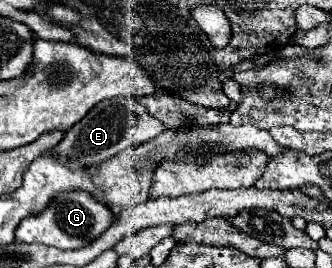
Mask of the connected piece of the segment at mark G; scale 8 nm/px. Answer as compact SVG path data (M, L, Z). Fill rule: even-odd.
M64 192L58 194L42 214L24 218L16 228L16 240L28 244L38 242L60 250L76 250L76 248L84 248L90 240L104 234L112 222L114 222L114 214L106 204L96 202L86 192Z

